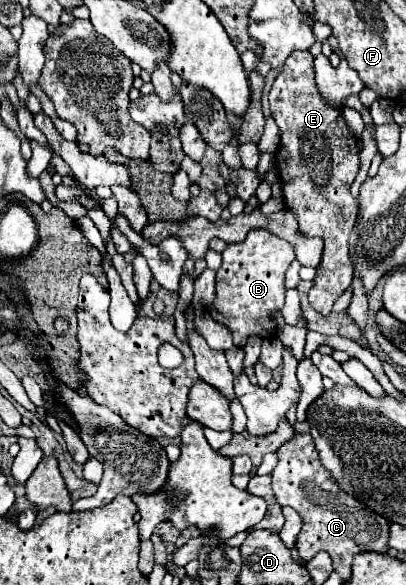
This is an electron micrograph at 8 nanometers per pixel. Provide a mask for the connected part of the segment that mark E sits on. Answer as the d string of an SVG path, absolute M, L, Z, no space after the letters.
M308 50L292 52L286 58L270 90L270 110L282 136L274 170L284 188L284 202L298 218L300 230L306 236L320 236L324 240L324 256L316 268L316 280L308 298L316 312L328 316L338 296L352 284L348 236L356 224L358 202L350 194L350 184L360 170L358 140L350 134L342 110L328 104L320 94Z

